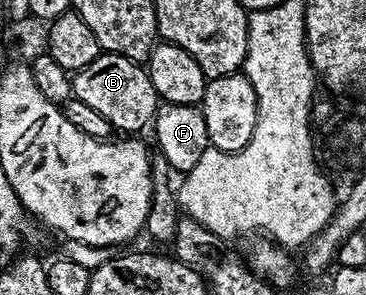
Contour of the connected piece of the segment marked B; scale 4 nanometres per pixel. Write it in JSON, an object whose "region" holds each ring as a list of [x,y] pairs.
{"region":[[[104,52],[88,68],[72,76],[73,97],[86,106],[98,110],[102,118],[112,123],[113,129],[124,134],[136,134],[139,128],[153,123],[158,111],[158,97],[154,86],[148,77],[147,67],[141,66],[137,61],[119,56],[113,52]]]}

